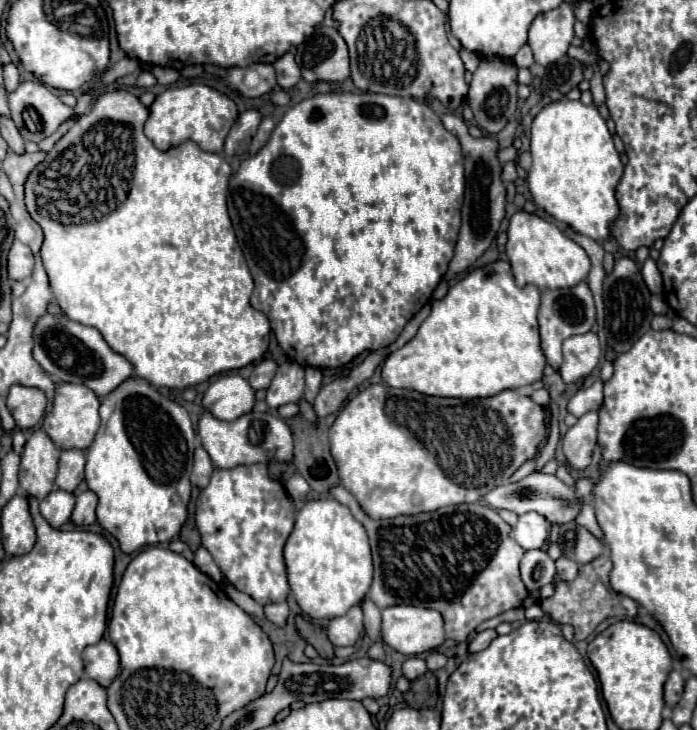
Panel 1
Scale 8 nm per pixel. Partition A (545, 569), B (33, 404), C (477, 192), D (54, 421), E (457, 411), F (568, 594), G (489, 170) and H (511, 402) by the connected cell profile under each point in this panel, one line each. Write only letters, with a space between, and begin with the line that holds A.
A
B
C G
D
E H
F

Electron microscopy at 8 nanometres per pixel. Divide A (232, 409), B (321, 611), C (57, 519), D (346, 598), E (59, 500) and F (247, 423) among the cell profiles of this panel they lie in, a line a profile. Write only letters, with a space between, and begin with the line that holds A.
A
B D
C E
F

